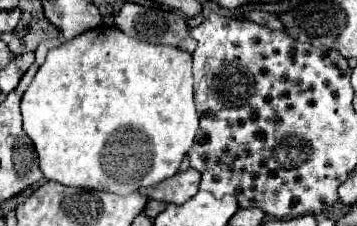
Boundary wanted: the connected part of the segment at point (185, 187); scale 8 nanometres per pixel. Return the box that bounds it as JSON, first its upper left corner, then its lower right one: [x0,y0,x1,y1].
[141,168,201,206]

